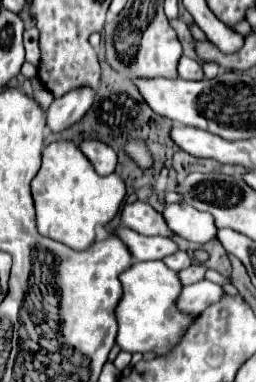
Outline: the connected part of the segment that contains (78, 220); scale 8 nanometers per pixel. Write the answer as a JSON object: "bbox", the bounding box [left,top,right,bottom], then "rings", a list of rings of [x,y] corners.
{"bbox":[31,140,127,250],"rings":[[[57,140],[45,146],[43,164],[31,182],[41,236],[63,242],[73,250],[87,250],[95,242],[95,228],[109,224],[121,210],[127,190],[119,174],[99,176],[87,156],[71,140]]]}

